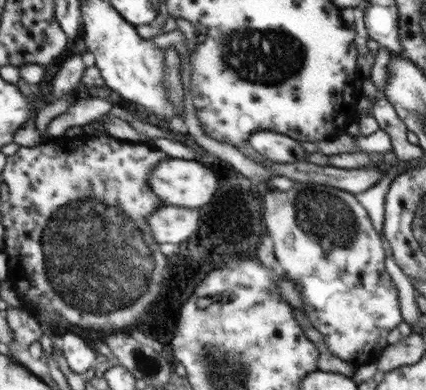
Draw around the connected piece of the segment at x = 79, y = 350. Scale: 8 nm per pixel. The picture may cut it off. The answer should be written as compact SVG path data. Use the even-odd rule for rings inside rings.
M65 334L62 338L60 349L69 369L76 374L85 374L99 359L97 352L77 334Z

